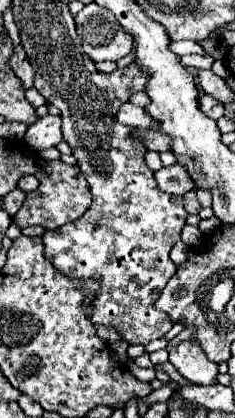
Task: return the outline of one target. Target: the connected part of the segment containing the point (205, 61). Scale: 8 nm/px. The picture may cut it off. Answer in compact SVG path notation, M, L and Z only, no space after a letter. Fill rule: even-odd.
M184 55L181 62L186 67L195 67L210 70L215 60L211 56L201 57L200 55Z

